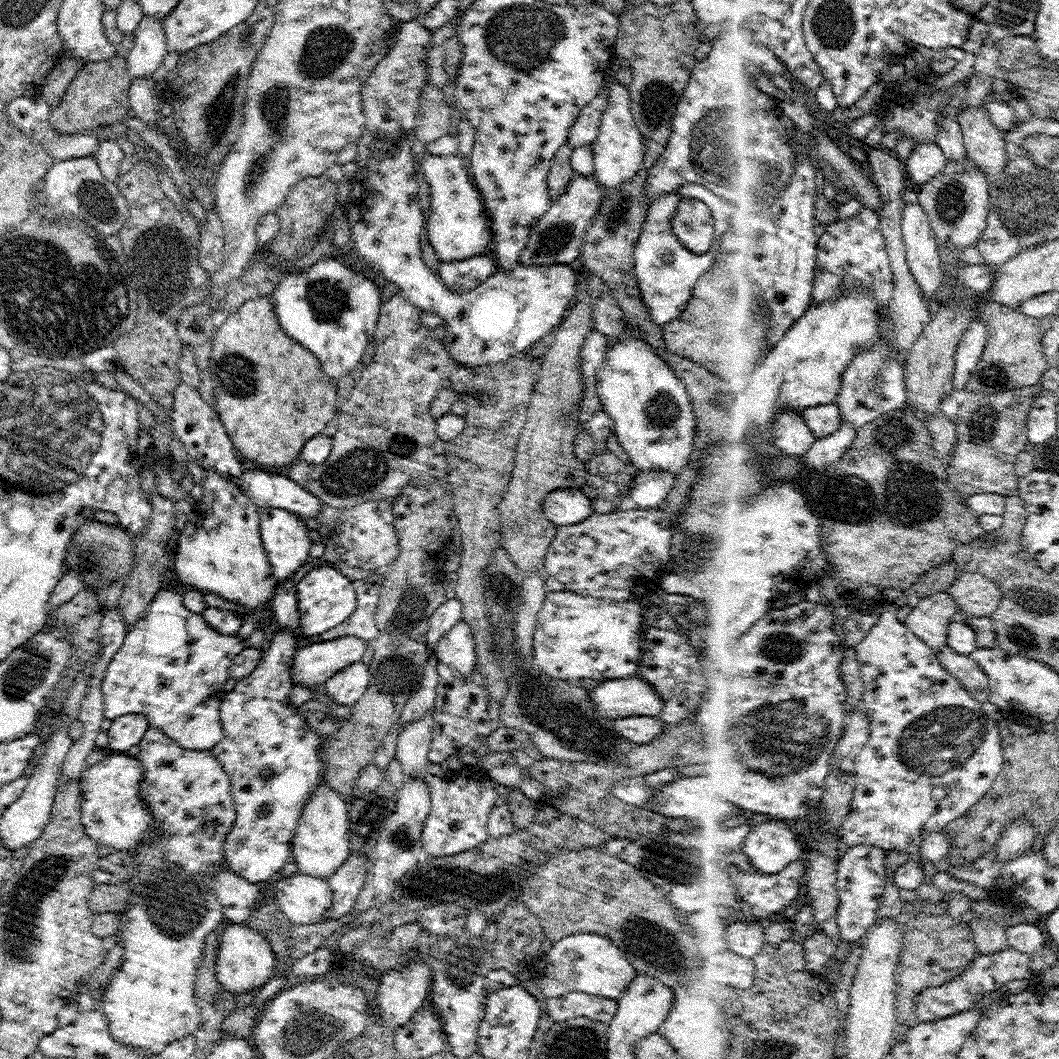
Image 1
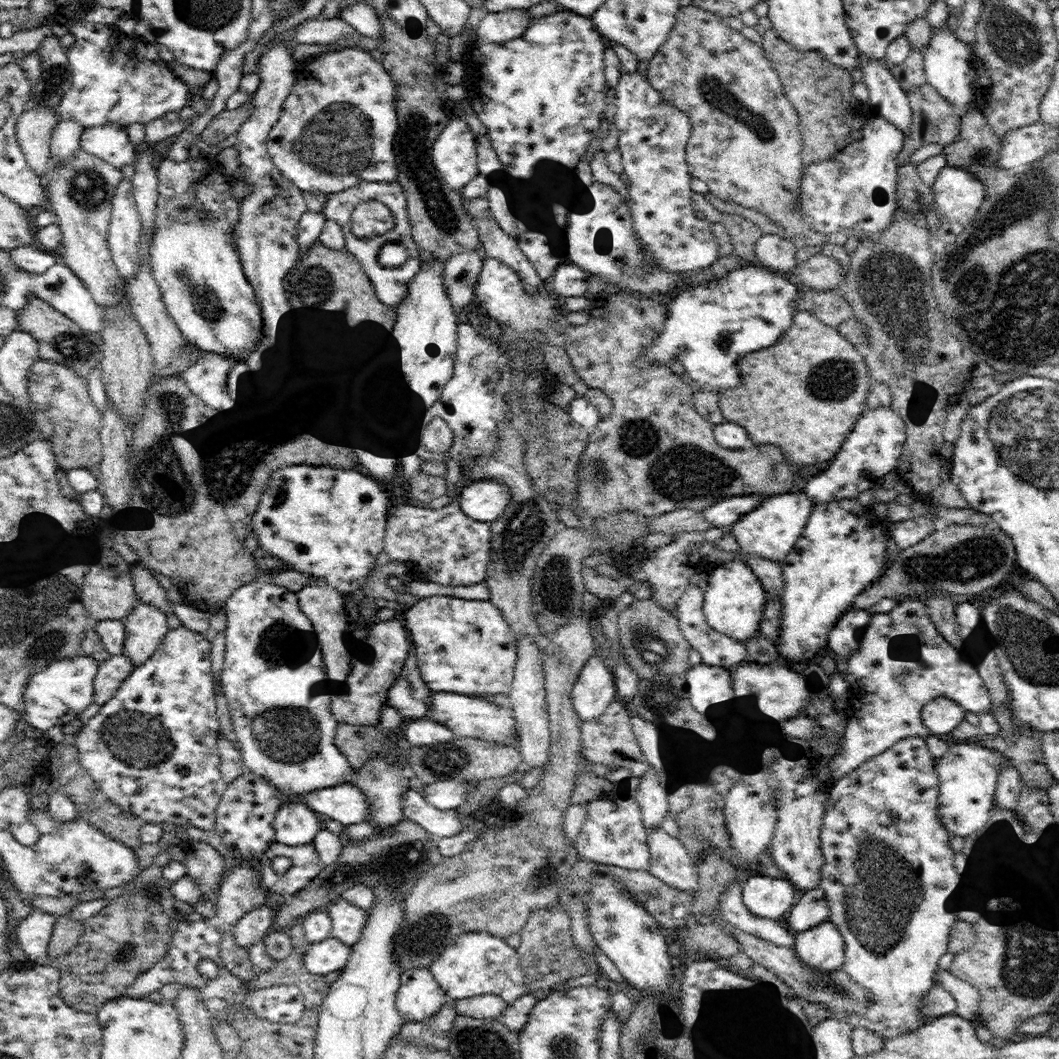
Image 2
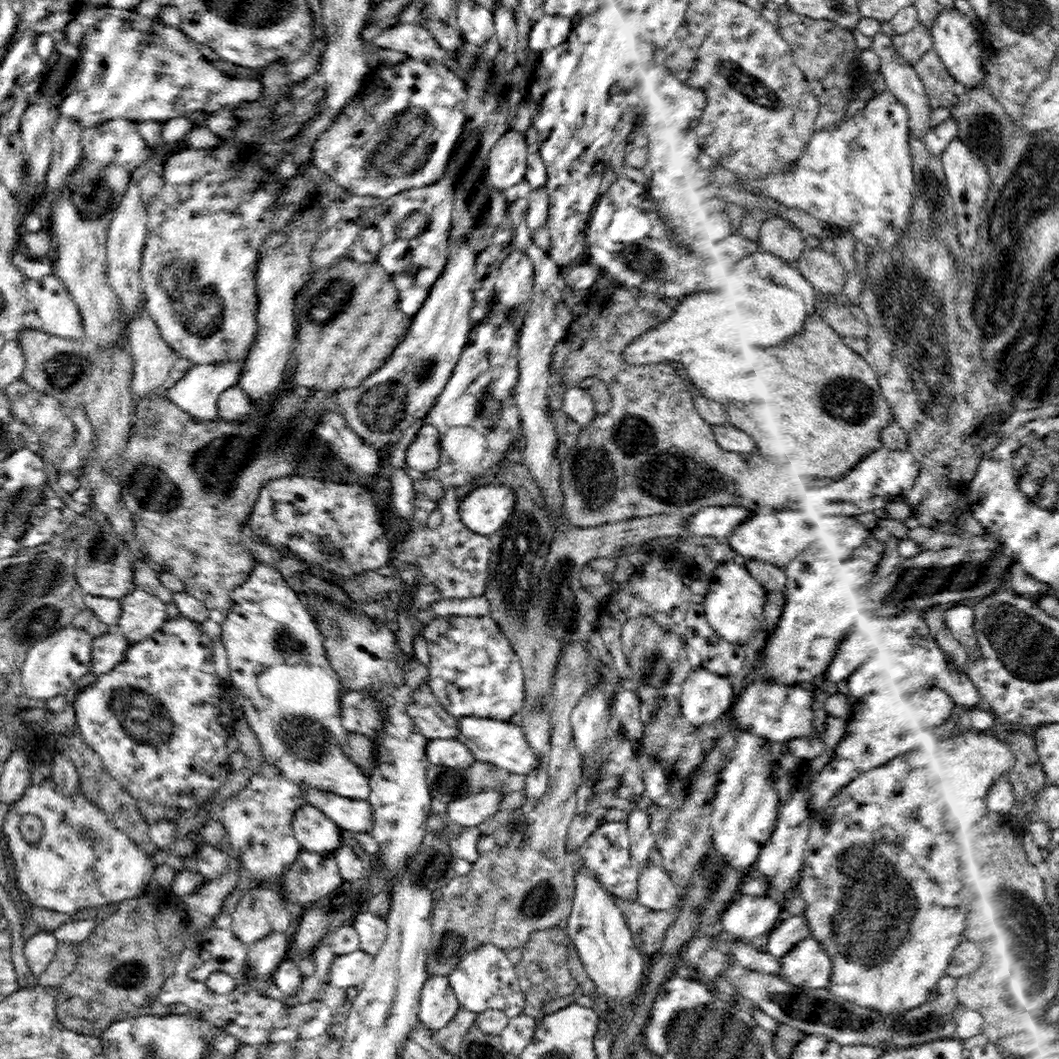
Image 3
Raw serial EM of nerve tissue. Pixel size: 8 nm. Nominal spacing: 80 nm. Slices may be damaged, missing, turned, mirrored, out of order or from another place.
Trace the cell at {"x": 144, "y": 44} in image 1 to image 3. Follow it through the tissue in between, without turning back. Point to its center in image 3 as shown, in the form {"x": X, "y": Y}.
{"x": 902, "y": 80}

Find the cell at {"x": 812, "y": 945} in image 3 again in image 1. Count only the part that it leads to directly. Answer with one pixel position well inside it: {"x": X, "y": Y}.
{"x": 245, "y": 962}

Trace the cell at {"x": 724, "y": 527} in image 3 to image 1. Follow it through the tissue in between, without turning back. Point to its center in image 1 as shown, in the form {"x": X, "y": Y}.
{"x": 264, "y": 490}

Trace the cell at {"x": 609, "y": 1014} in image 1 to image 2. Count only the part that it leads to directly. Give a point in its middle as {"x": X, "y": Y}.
{"x": 486, "y": 1006}

